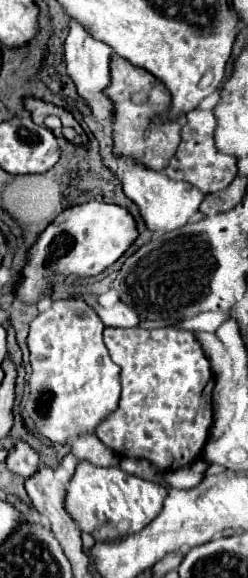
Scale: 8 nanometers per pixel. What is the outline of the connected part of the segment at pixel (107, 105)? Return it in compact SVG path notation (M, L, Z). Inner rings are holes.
M70 23L70 35L64 43L64 59L66 59L66 71L70 75L70 79L74 81L78 95L86 101L86 105L90 107L94 119L98 123L102 123L104 131L110 133L110 123L114 119L114 103L104 95L104 89L110 83L110 59L112 59L112 47L108 47L106 43L96 41L94 37L90 37L86 33L86 29L78 23Z

